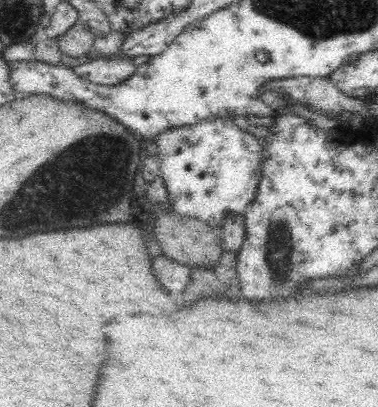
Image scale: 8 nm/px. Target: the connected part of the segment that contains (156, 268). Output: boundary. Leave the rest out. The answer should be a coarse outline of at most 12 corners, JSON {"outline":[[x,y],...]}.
{"outline":[[166,256],[152,259],[158,282],[169,293],[183,293],[190,266]]}

